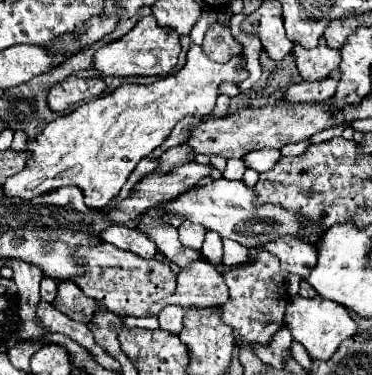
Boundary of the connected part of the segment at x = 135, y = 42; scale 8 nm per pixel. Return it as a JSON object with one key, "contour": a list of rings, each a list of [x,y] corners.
{"contour":[[[141,16],[139,22],[119,40],[99,48],[95,52],[95,68],[103,78],[109,76],[165,76],[177,64],[181,52],[179,34],[171,28],[157,26],[155,16]]]}

